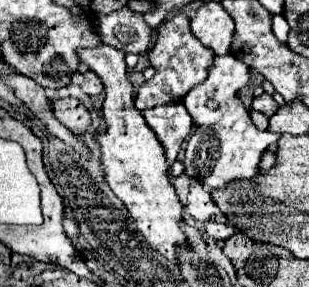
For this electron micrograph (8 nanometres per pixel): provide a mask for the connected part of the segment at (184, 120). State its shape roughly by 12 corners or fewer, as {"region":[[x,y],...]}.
{"region":[[168,103],[142,113],[176,161],[192,131],[184,103]]}

